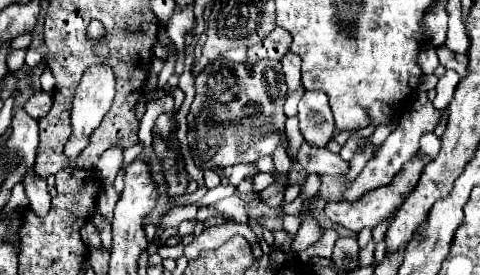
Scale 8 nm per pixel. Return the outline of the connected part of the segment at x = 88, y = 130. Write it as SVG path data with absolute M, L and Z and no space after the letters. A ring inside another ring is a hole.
M93 65L93 67L87 67L87 71L83 73L81 81L79 81L79 87L77 87L77 93L73 97L73 109L71 109L71 137L65 145L65 155L75 159L87 145L89 141L89 135L101 125L101 119L105 117L105 113L109 111L111 103L113 103L113 97L115 97L115 75L113 75L113 69L109 65Z

